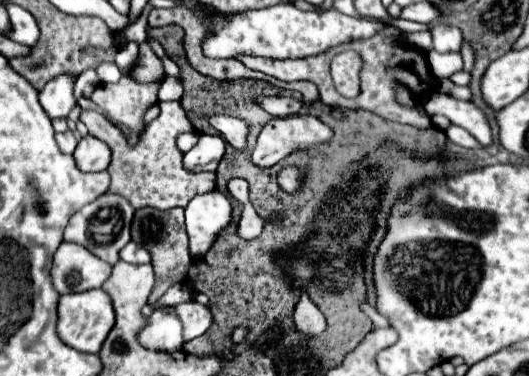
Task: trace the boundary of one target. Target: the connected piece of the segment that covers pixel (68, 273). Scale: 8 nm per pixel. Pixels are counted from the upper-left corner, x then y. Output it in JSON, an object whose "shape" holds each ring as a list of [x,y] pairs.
{"shape":[[[65,241],[53,257],[53,285],[65,293],[83,293],[101,287],[111,273],[111,265],[105,265],[99,257],[93,257],[83,245]]]}

